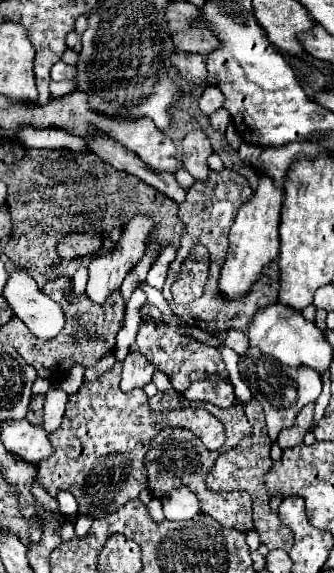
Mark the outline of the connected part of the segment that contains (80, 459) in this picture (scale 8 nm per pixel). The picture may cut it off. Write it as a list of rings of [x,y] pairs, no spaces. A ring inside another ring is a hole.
[[[116,362],[96,382],[84,382],[80,390],[68,398],[62,424],[48,436],[54,454],[38,464],[36,482],[52,496],[62,490],[72,492],[78,502],[78,514],[88,514],[92,518],[102,518],[102,514],[108,512],[112,514],[148,488],[144,454],[158,432],[184,426],[200,438],[208,450],[220,450],[226,438],[222,422],[202,408],[154,412],[144,390],[120,390],[120,372],[122,364]]]

